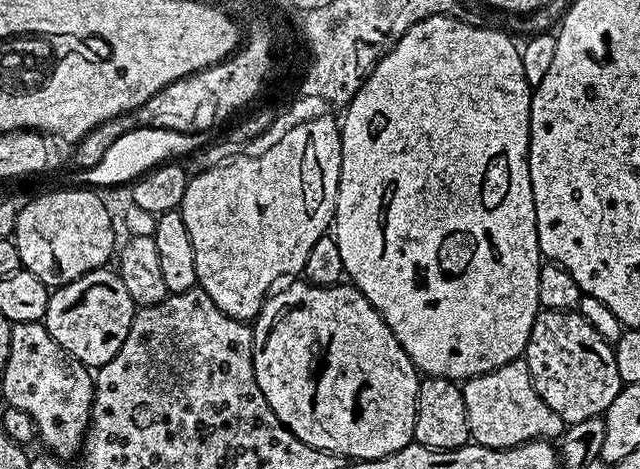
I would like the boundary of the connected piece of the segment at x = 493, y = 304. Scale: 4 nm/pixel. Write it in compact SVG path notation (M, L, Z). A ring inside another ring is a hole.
M428 17L419 23L415 23L415 27L408 29L396 45L382 57L379 64L369 72L369 78L365 81L365 84L361 85L356 95L349 100L348 106L344 110L344 113L346 112L345 118L342 116L339 121L341 130L341 174L339 175L339 187L337 188L337 206L333 212L333 224L331 226L331 235L339 243L345 277L369 300L371 307L375 307L375 311L379 311L379 315L385 320L387 327L391 327L395 339L399 339L403 351L407 351L414 367L422 374L430 377L446 377L447 380L458 383L464 383L473 377L495 371L507 363L518 360L524 354L531 335L531 327L541 309L539 303L539 271L543 264L539 235L537 234L535 199L531 195L531 175L529 174L529 112L531 111L533 95L531 87L523 75L521 50L518 42L513 42L507 34L500 33L497 29L484 29L481 25L468 25L467 22L468 20L460 17Z

